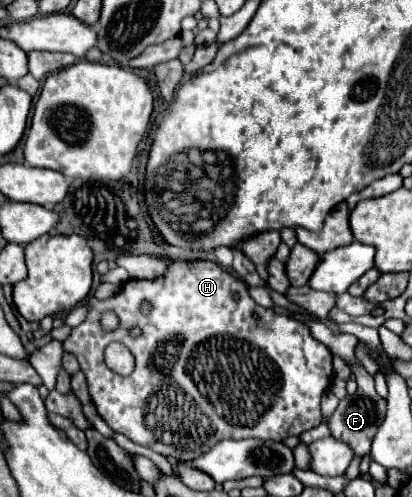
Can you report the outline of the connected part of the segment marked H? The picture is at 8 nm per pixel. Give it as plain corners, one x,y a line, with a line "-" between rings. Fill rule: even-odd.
172,261
162,277
156,277
156,279
128,279
124,283
124,287
116,295
112,295
110,299
104,299
104,301
100,301
96,297
90,297
88,299
88,315
86,315
84,323
80,323
76,329
72,329
68,339
62,341
62,347
64,347
64,351
72,353
78,359
80,369
86,375
88,391
90,391
90,397
92,397
92,401
96,405
98,415
116,433
122,433
128,439
132,439
134,443
150,447
156,453
160,453
164,457
174,457
178,461
192,461
192,457
200,457
200,453
206,453
208,449
212,449
212,445
216,445
222,439
248,439
248,437
254,437
254,439
282,441
282,439
286,439
290,435
300,435
300,433
304,433
308,429
318,427
320,421
322,421
320,397
328,389
330,379
332,379
332,355
322,343
318,343
310,335
310,331
308,331
308,327
304,327
304,323
296,321
292,317
286,317
286,315
276,315
270,309
264,309
264,307
256,305
252,301
250,293
248,293
248,287
236,275
232,275
230,271
222,269
220,265
216,265
212,261
-
232,293
238,293
238,301
232,297
-
144,303
150,305
150,313
142,313
142,305
-
108,309
114,311
120,317
120,327
116,331
112,331
112,333
108,333
108,331
104,331
100,327
100,313
108,311
-
132,327
140,327
142,335
132,337
130,335
-
112,341
124,343
130,349
130,353
134,355
136,367
134,367
132,375
122,377
122,375
110,371
104,365
104,349

